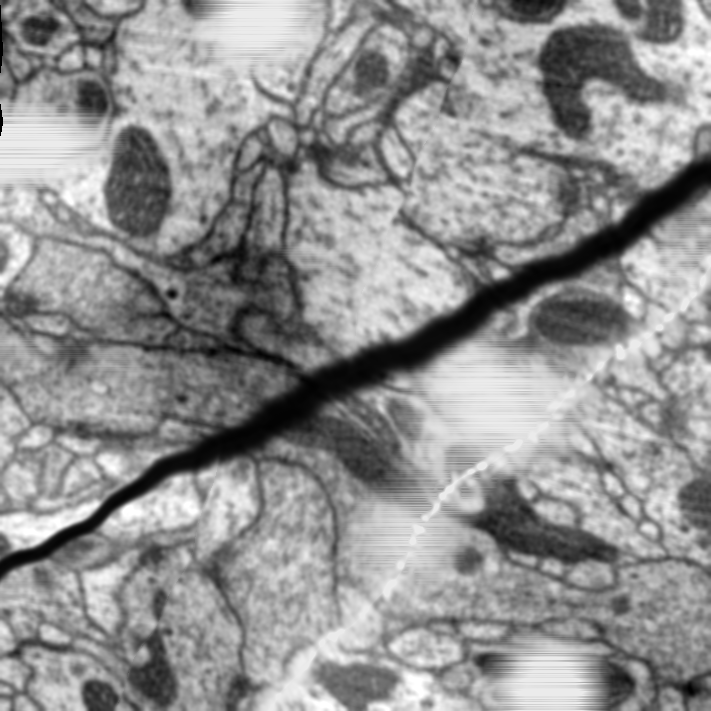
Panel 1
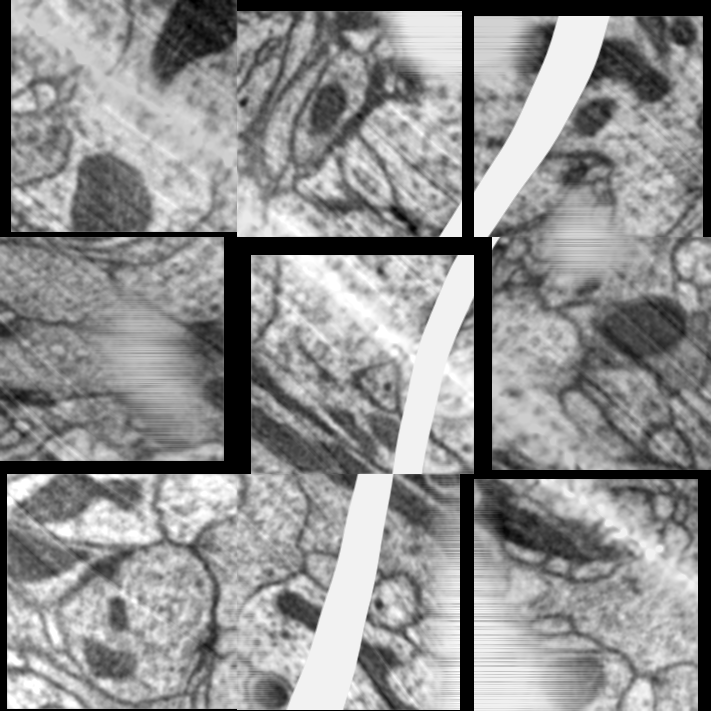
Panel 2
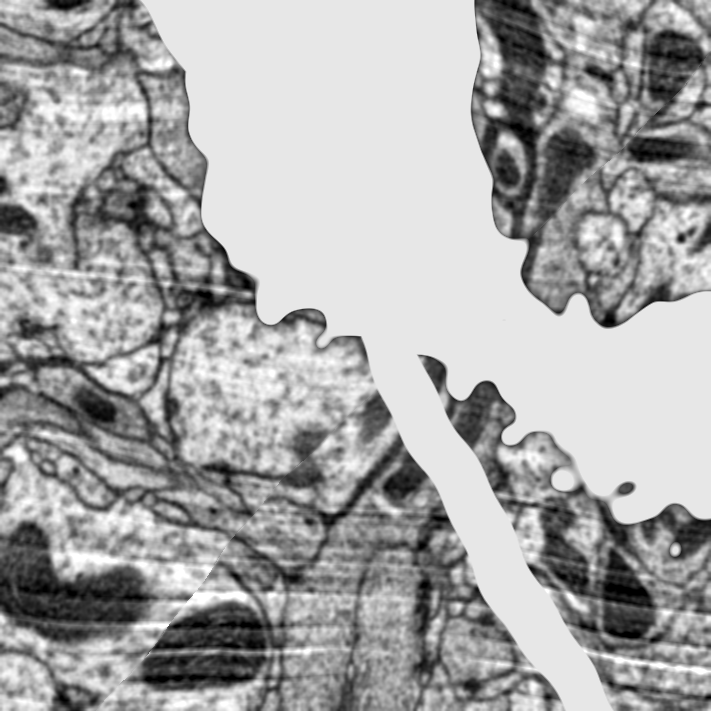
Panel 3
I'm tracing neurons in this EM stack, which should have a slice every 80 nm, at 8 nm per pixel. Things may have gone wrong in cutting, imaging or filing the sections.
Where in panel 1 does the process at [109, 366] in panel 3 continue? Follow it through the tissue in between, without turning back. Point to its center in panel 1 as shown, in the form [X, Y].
[396, 156]

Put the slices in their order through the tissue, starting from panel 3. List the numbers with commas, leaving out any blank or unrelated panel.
3, 2, 1

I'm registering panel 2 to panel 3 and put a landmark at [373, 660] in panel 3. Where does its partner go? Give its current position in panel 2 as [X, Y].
[6, 338]

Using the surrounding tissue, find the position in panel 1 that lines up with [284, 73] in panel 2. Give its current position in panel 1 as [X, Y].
[319, 39]

